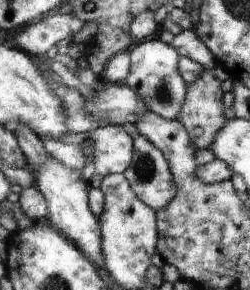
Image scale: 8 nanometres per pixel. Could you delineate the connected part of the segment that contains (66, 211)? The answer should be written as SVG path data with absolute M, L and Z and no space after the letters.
M53 158L50 165L42 169L32 169L30 165L27 165L27 168L34 173L37 188L46 198L48 213L45 221L53 224L54 228L69 237L70 241L74 241L74 245L78 245L78 249L82 249L82 253L90 257L96 265L103 265L100 219L89 206L88 181L76 169L70 169Z

